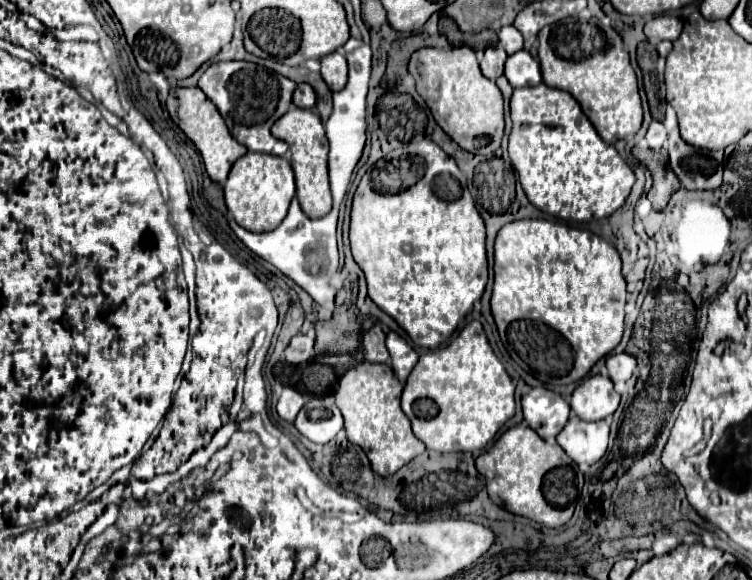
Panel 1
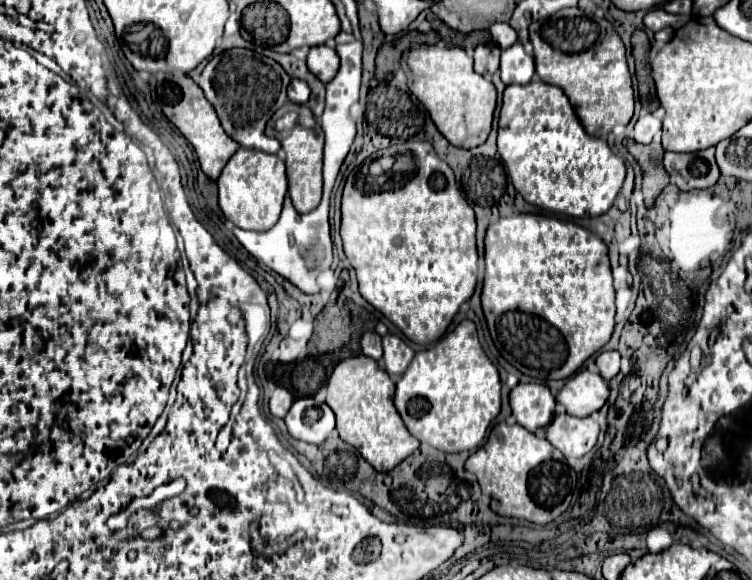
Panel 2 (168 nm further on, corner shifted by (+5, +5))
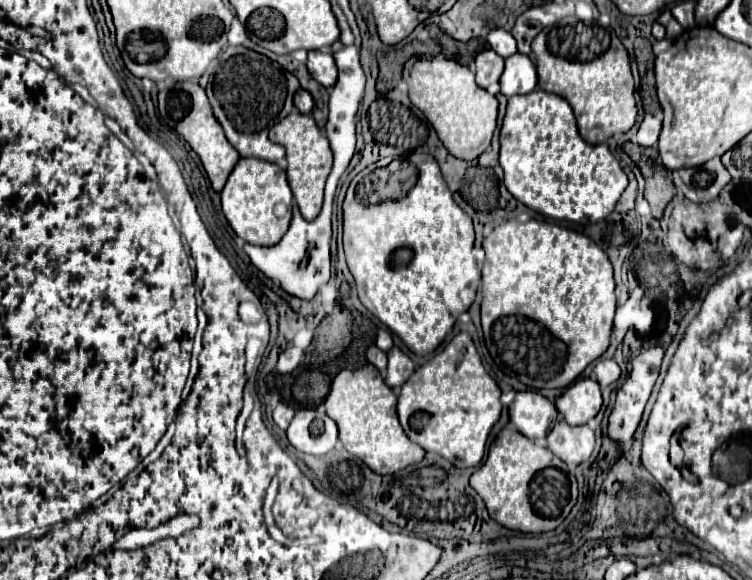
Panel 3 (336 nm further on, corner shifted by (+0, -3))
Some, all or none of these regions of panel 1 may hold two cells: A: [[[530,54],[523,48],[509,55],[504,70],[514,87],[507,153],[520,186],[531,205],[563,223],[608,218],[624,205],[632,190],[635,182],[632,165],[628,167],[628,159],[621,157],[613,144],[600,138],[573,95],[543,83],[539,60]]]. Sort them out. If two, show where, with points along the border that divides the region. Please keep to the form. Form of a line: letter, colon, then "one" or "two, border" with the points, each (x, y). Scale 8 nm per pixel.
A: two, border (542, 82), (537, 85), (521, 86), (514, 89)

